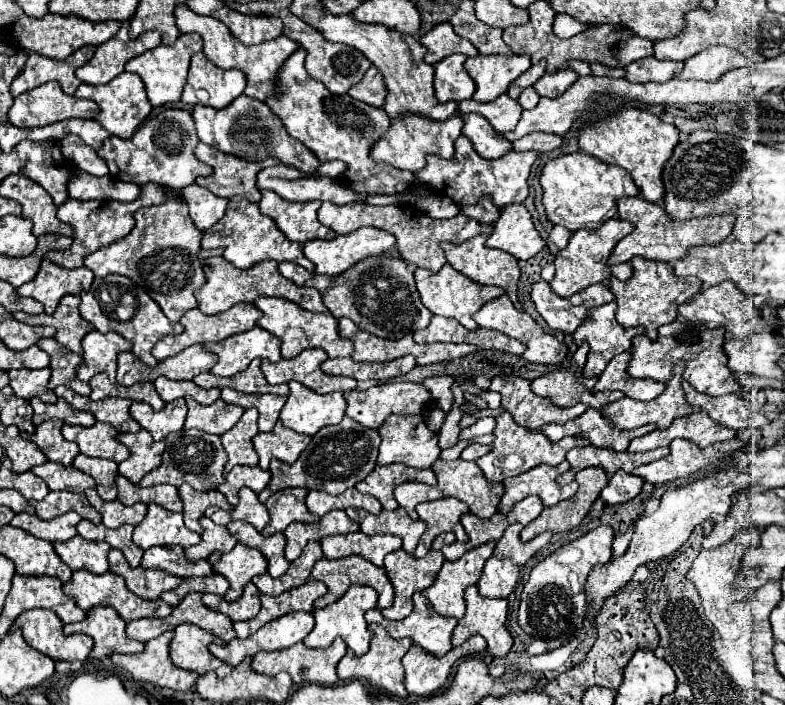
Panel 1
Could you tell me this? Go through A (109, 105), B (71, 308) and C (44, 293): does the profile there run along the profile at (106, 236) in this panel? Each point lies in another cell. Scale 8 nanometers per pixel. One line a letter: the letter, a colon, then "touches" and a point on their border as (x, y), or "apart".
A: apart
B: apart
C: touches (60, 265)

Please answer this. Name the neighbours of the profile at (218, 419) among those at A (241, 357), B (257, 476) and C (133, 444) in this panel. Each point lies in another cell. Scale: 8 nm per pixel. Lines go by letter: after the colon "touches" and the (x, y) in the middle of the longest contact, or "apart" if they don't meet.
A: apart
B: apart
C: apart

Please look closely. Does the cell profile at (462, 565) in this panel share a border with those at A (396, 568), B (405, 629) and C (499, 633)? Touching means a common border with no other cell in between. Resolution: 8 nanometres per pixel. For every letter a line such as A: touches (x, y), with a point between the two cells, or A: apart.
A: touches (435, 576)
B: touches (435, 609)
C: touches (464, 599)

